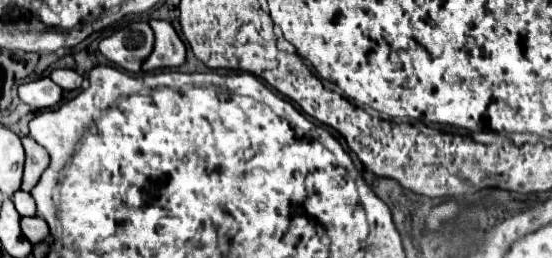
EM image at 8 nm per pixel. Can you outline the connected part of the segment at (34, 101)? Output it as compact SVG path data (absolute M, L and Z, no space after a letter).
M41 77L21 85L19 99L27 103L31 109L41 111L41 109L55 107L61 101L61 89L49 77Z

